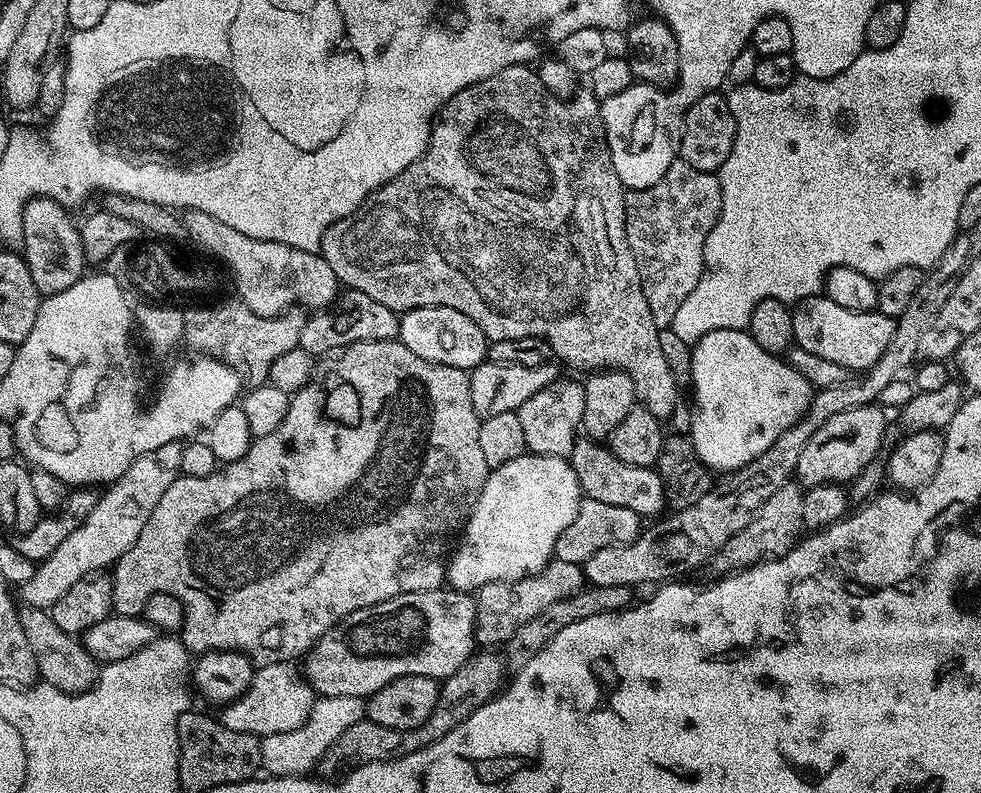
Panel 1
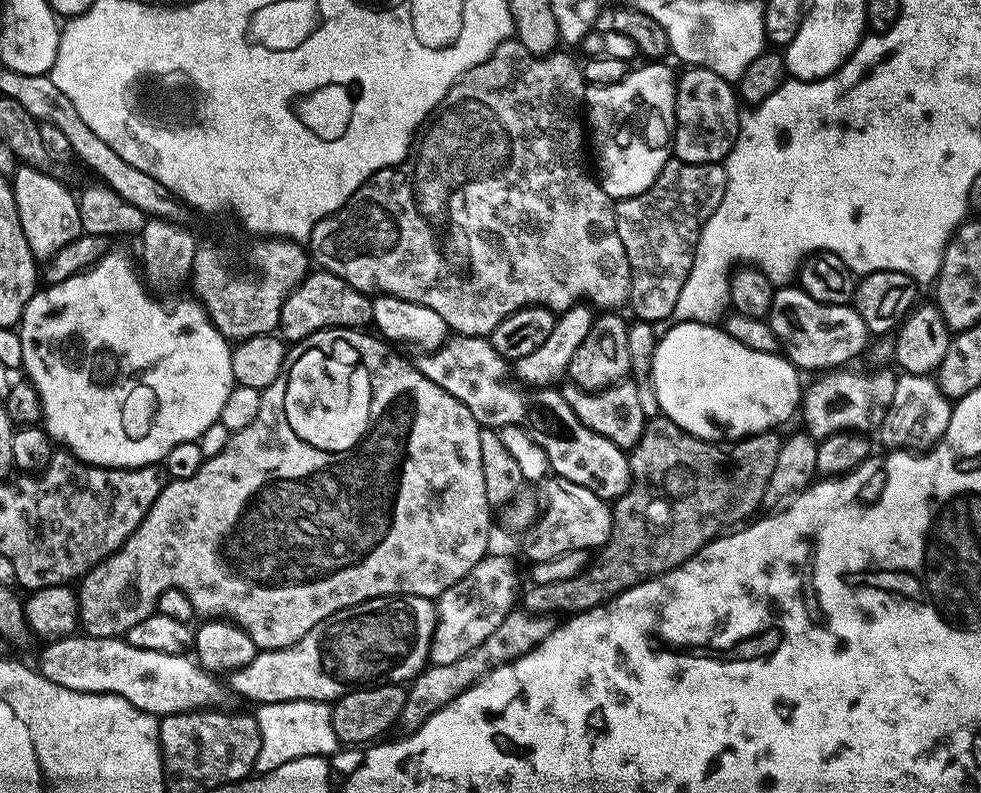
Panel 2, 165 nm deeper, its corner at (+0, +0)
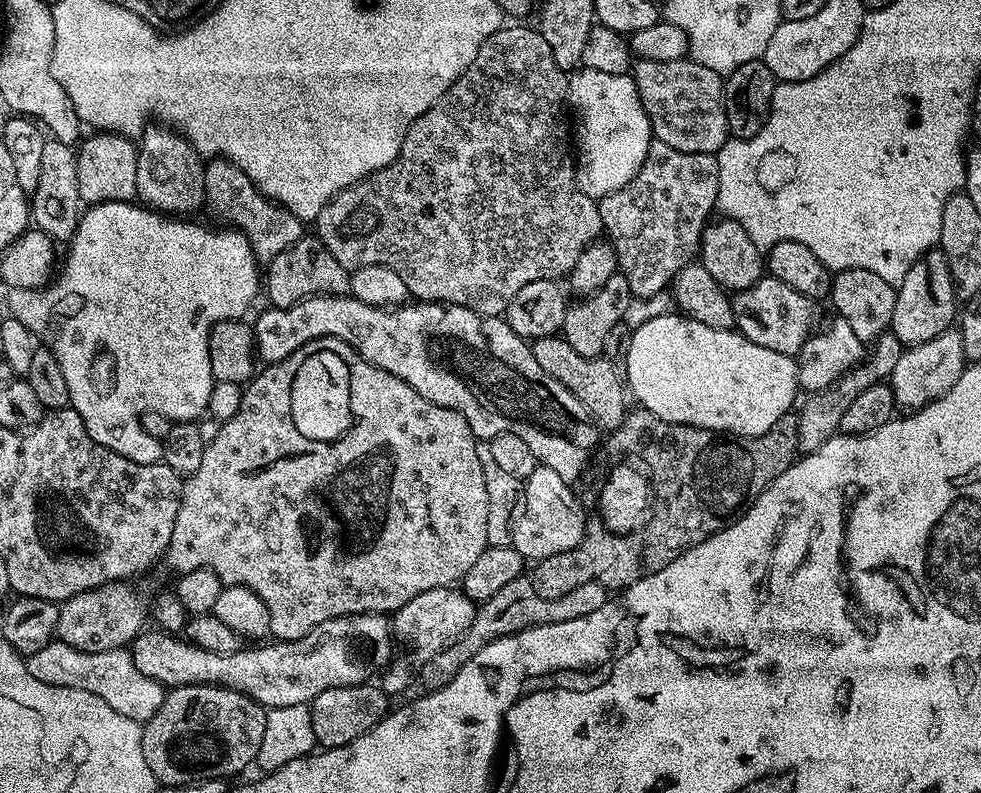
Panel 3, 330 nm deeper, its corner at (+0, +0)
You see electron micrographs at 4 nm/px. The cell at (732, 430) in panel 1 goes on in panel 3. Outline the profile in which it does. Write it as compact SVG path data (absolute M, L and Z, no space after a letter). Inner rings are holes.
M683 314L652 318L635 328L627 337L627 353L622 364L626 369L626 384L635 403L637 400L645 413L668 424L689 424L734 436L761 436L777 427L797 403L798 385L793 357L766 350L766 346L750 342L731 328L718 330L714 326L702 326L702 322L689 320Z

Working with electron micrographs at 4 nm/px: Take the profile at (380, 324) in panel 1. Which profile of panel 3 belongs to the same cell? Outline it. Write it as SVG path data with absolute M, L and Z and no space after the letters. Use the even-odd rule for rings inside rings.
M305 234L298 242L294 242L286 250L282 250L272 260L267 261L266 275L262 280L262 288L268 292L267 303L274 308L289 308L311 296L347 296L349 269L344 268L326 250L319 236Z

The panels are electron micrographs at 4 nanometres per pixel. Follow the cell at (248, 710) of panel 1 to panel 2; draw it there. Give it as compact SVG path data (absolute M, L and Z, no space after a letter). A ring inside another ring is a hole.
M73 634L43 645L38 671L50 682L79 692L105 692L126 698L138 710L163 718L179 712L216 710L230 695L213 673L201 668L191 655L175 656L158 650L138 650L115 636Z

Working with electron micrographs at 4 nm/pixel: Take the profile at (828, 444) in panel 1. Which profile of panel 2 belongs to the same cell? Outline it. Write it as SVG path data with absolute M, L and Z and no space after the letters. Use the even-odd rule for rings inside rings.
M832 370L821 380L813 382L802 396L802 416L804 412L803 431L813 440L819 442L827 436L839 432L855 430L860 434L872 434L879 429L887 408L893 401L897 373L888 370L872 370L867 376L864 372L852 370Z

